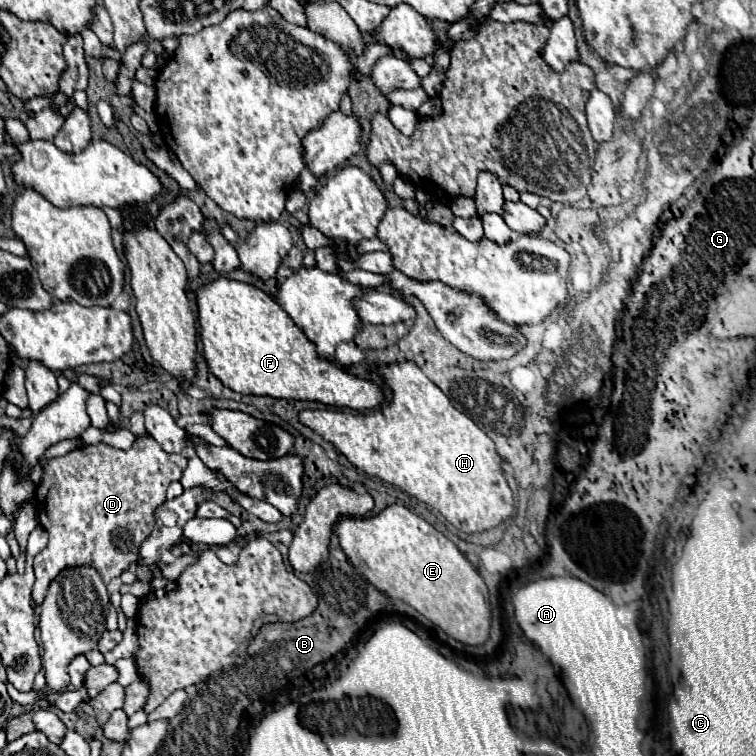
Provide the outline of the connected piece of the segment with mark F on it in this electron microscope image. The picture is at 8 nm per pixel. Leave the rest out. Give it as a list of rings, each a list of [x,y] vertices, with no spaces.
[[[214,279],[196,291],[198,301],[198,321],[202,327],[202,347],[204,359],[210,373],[240,395],[268,395],[274,399],[288,401],[318,401],[330,407],[348,407],[348,409],[372,409],[382,401],[380,389],[366,379],[356,379],[340,367],[334,367],[326,359],[318,359],[316,347],[304,337],[304,333],[292,323],[292,319],[280,309],[280,305],[266,295],[264,291],[232,281],[232,279]]]

